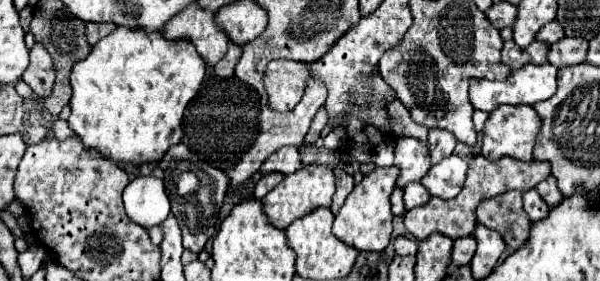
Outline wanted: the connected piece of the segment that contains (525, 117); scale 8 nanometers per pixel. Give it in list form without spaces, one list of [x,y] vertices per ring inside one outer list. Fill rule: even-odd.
[[[498,107],[498,109],[494,109],[482,129],[482,135],[484,135],[482,155],[488,161],[498,161],[502,157],[530,161],[534,139],[540,131],[540,125],[542,125],[542,119],[538,119],[538,113],[532,107]]]

